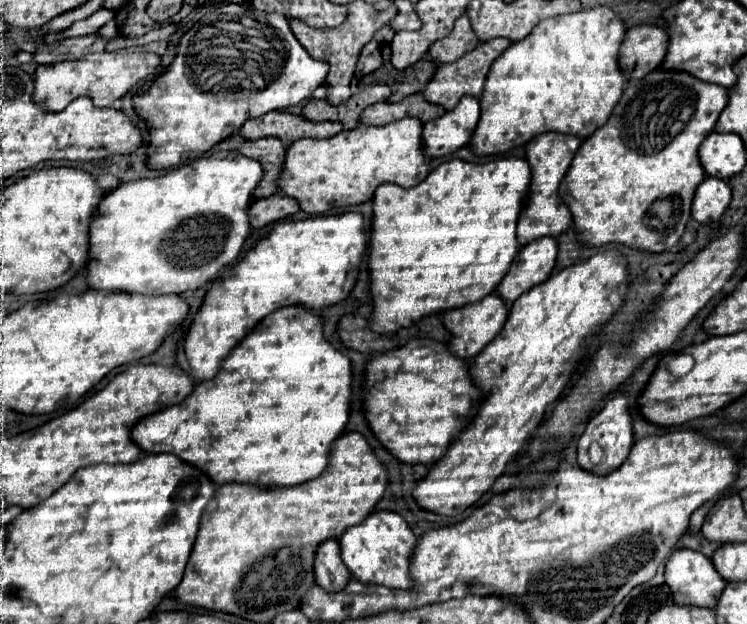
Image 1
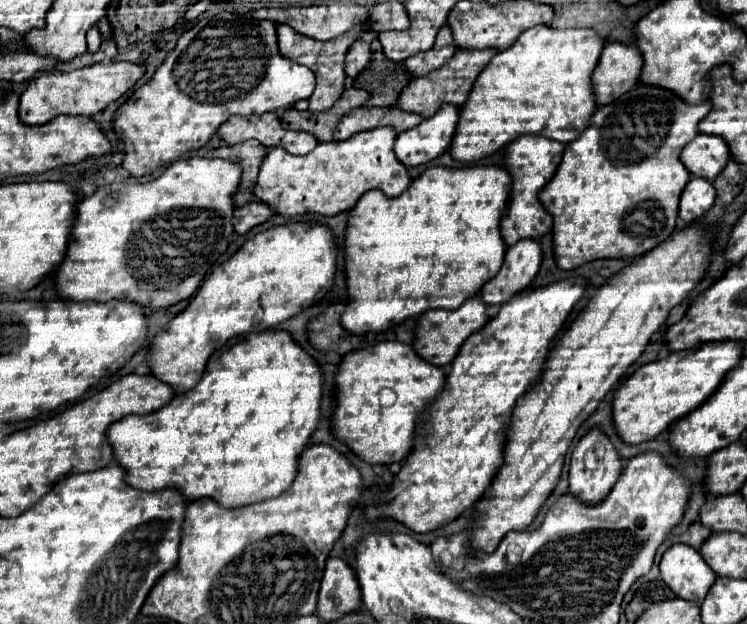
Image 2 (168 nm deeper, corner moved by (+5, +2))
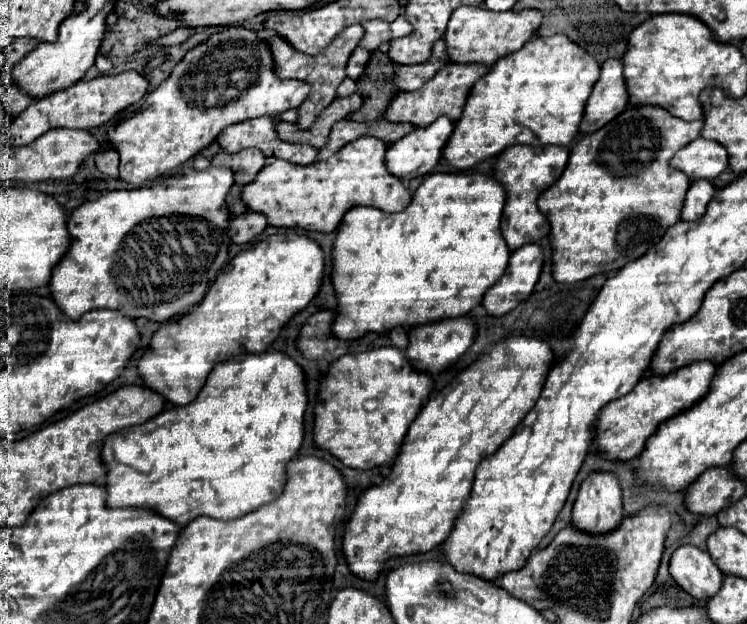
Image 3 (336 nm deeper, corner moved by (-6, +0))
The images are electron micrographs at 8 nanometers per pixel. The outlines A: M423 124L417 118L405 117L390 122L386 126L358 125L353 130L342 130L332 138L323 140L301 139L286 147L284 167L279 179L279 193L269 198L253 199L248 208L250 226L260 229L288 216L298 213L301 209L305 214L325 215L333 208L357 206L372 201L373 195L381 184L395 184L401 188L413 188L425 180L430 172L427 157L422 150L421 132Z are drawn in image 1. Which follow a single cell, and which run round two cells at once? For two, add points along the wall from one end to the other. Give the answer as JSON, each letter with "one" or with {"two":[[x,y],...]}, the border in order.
{"A":{"two":[[279,193],[293,199],[299,209]]}}

